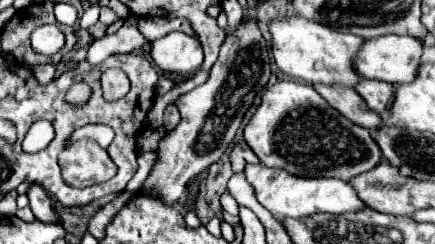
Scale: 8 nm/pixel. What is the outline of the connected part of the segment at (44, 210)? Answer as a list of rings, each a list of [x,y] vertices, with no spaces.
[[[35,184],[27,192],[27,196],[29,196],[29,206],[31,206],[31,210],[33,210],[33,214],[35,214],[37,220],[41,220],[45,224],[57,224],[57,222],[61,222],[61,216],[53,208],[51,196],[45,194],[45,190],[39,184]]]

